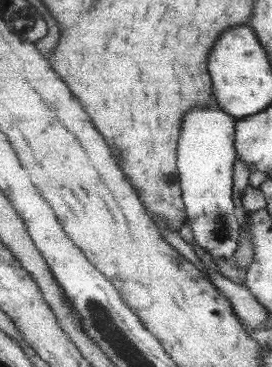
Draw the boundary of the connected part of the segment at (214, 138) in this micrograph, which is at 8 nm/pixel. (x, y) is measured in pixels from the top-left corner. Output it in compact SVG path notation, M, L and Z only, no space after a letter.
M218 105L192 110L183 123L177 163L187 219L195 242L213 258L229 262L233 261L238 249L242 229L242 216L232 197L234 165L238 159L235 146L237 121Z

